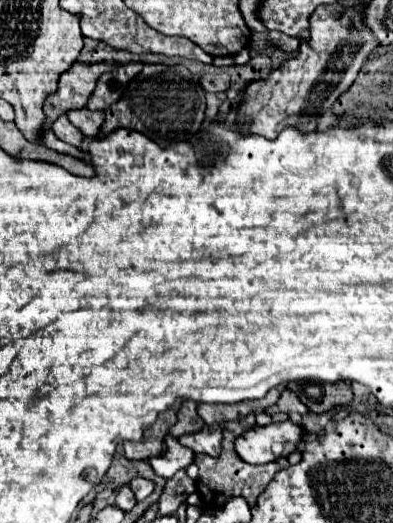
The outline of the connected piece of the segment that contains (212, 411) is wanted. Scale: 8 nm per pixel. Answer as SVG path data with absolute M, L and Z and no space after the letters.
M275 387L263 399L255 399L255 401L241 401L241 403L233 403L233 405L207 405L207 403L201 403L197 407L197 413L207 425L235 421L239 417L245 417L245 415L255 413L255 411L263 411L265 407L275 405L279 395L281 395L281 389Z

